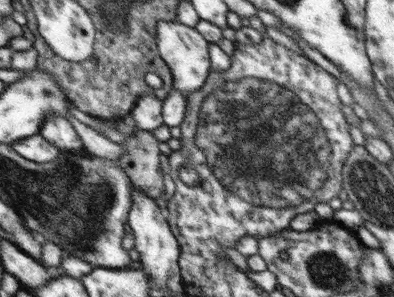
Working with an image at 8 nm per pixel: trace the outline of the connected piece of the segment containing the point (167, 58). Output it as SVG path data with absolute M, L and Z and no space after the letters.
M161 21L157 29L157 47L161 59L173 71L173 89L179 91L184 98L194 91L199 91L212 73L209 59L210 44L202 37L194 26L184 25L178 21Z

